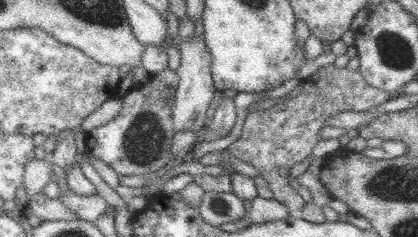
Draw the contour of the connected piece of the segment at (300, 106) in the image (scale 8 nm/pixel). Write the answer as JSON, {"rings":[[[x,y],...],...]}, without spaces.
{"rings":[[[334,64],[321,67],[301,80],[300,85],[299,94],[287,96],[272,109],[248,113],[240,136],[227,148],[229,155],[255,167],[270,186],[272,198],[287,206],[288,213],[296,217],[303,211],[305,201],[289,185],[290,170],[312,153],[314,145],[321,139],[320,130],[325,126],[326,119],[337,113],[365,112],[393,98],[393,94],[367,84],[360,70],[349,70]]]}

